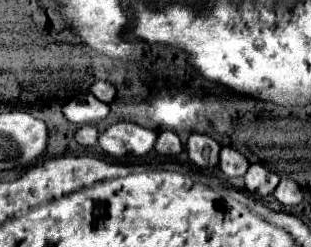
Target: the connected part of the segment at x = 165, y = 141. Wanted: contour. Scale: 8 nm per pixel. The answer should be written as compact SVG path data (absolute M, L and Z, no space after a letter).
M161 131L159 137L157 137L157 143L155 143L155 151L159 155L169 155L169 157L175 157L183 151L183 145L181 145L181 139L177 137L177 133L173 131Z

